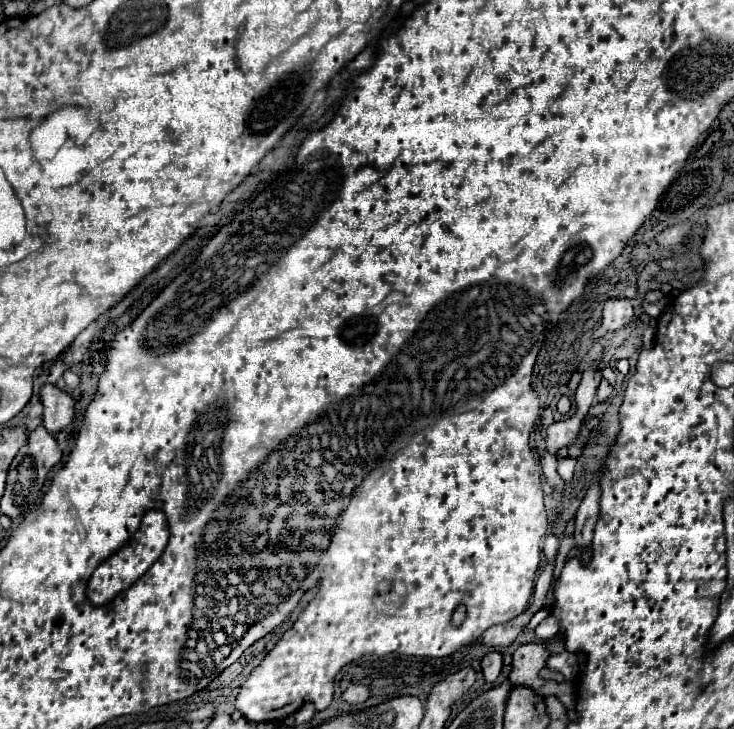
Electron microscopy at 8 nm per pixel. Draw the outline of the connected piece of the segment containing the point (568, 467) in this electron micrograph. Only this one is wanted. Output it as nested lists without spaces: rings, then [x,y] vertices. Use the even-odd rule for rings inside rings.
[[[558,457],[558,475],[564,481],[572,481],[574,465],[576,465],[576,459],[572,459],[572,457]]]

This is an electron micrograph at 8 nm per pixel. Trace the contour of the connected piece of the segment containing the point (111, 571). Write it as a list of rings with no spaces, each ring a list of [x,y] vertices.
[[[150,509],[142,517],[142,523],[140,523],[138,531],[134,533],[134,537],[94,571],[94,575],[92,575],[90,583],[88,583],[88,599],[94,605],[110,603],[110,599],[114,599],[126,587],[130,587],[160,557],[160,553],[164,551],[164,545],[166,543],[168,543],[166,515],[162,511],[158,511],[158,509]]]

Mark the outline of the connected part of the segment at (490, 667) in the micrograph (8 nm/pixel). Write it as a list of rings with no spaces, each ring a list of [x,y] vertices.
[[[488,653],[482,657],[482,673],[484,673],[484,679],[488,683],[494,683],[496,677],[500,675],[500,669],[502,669],[502,655],[500,653]]]

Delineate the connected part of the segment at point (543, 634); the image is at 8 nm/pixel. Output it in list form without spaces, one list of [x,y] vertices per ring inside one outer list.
[[[551,614],[534,629],[534,633],[540,641],[548,641],[558,633],[558,629],[560,629],[560,621]]]

